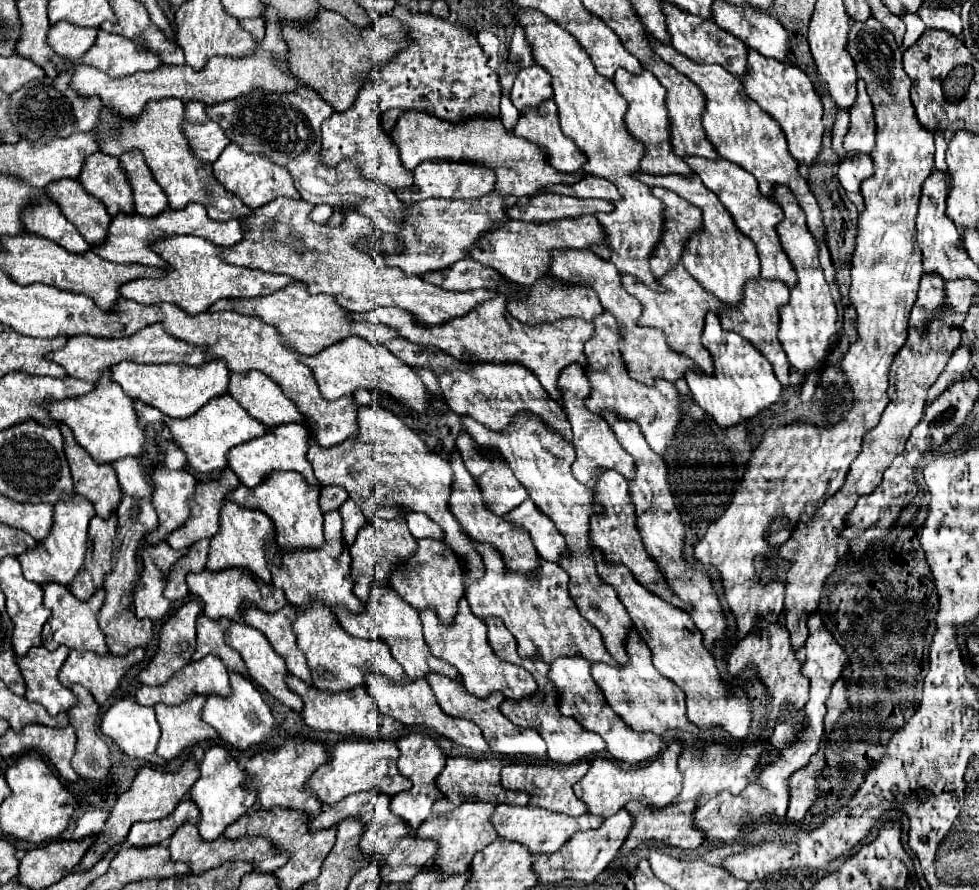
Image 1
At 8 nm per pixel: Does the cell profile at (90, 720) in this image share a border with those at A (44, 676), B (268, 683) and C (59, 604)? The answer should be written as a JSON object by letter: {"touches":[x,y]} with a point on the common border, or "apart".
{"A":{"touches":[76,699]},"B":"apart","C":"apart"}

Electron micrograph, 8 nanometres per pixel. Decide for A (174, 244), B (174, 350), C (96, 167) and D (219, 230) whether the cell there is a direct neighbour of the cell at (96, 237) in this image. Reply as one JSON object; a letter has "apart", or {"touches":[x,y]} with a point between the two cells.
{"A":"apart","B":"apart","C":{"touches":[95,196]},"D":{"touches":[107,235]}}

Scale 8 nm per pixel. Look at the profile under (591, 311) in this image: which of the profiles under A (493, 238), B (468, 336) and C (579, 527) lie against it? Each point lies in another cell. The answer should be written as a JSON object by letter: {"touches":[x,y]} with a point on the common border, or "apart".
{"A":{"touches":[536,281]},"B":{"touches":[542,323]},"C":"apart"}

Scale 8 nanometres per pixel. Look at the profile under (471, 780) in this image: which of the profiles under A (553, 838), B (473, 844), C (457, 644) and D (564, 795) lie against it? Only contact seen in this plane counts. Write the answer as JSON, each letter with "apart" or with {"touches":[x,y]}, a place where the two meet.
{"A":{"touches":[511,805]},"B":{"touches":[461,803]},"C":"apart","D":{"touches":[511,789]}}

